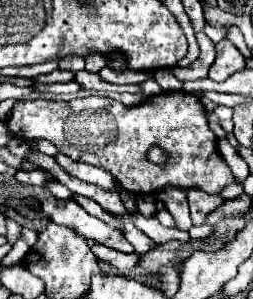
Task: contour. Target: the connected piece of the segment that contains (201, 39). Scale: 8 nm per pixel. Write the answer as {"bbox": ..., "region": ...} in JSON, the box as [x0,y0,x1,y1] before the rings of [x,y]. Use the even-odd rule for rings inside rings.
{"bbox":[173,33,215,81],"region":[[[197,33],[197,43],[201,47],[201,55],[189,65],[189,67],[173,67],[173,75],[179,81],[195,81],[195,79],[205,79],[209,67],[215,61],[215,43],[205,35],[205,33]]]}

